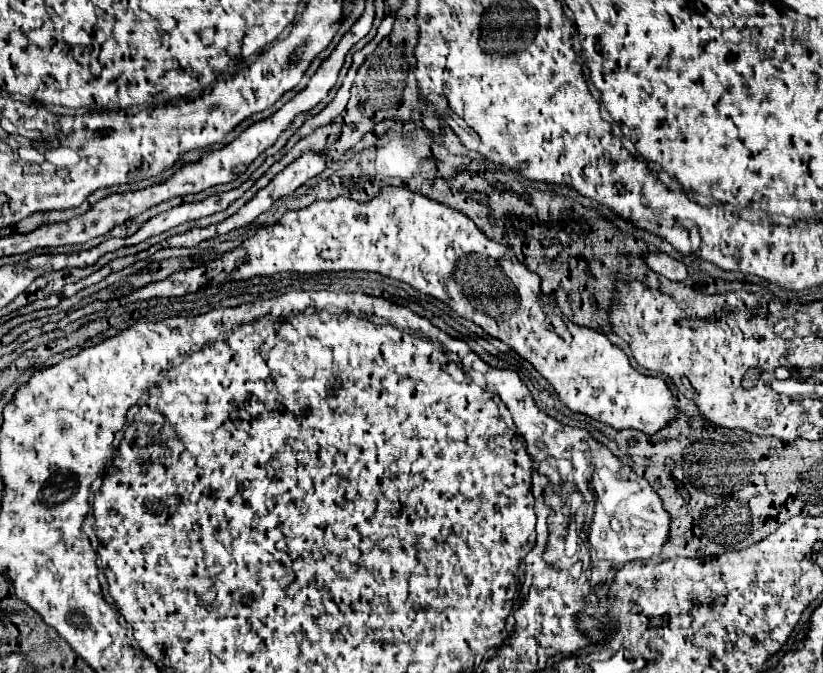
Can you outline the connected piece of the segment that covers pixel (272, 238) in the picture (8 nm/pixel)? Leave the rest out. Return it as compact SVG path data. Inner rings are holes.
M387 186L381 190L379 196L363 204L339 196L333 200L313 202L303 210L289 210L277 224L273 224L273 234L265 234L265 238L251 236L239 248L229 252L229 258L217 258L191 270L179 270L161 282L153 282L135 290L133 294L137 294L137 300L149 300L157 296L185 296L207 286L211 280L215 284L219 284L219 280L249 280L255 276L273 276L285 270L321 272L293 274L293 284L285 290L363 290L365 272L377 272L387 278L413 284L415 290L451 306L461 318L475 322L487 334L511 346L521 358L529 360L535 370L553 386L559 400L569 410L587 414L597 422L613 426L615 430L635 428L645 434L653 434L677 416L677 408L665 380L661 376L639 374L635 368L631 368L625 352L613 346L605 334L567 322L572 335L571 342L557 338L557 332L553 330L553 326L549 326L549 318L545 318L545 314L549 314L549 310L554 307L556 315L561 315L562 319L565 316L557 308L555 300L547 300L541 294L537 274L529 272L527 266L515 258L513 250L489 240L465 214L437 204L423 194L415 194L407 188Z

